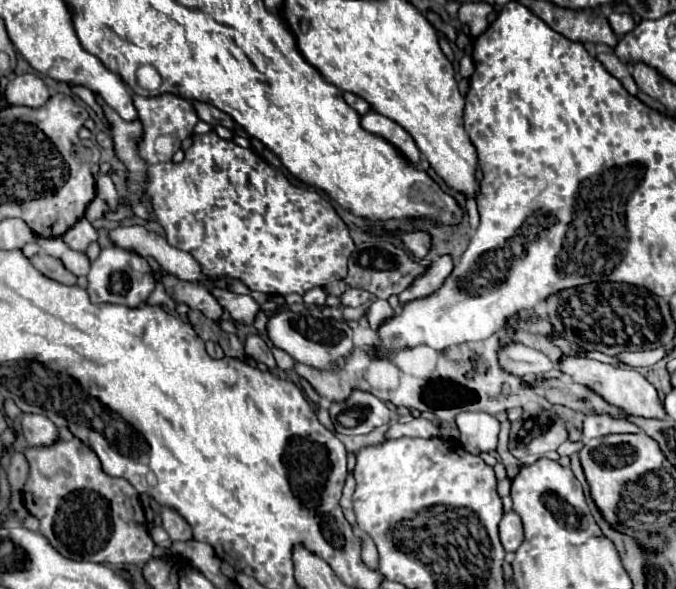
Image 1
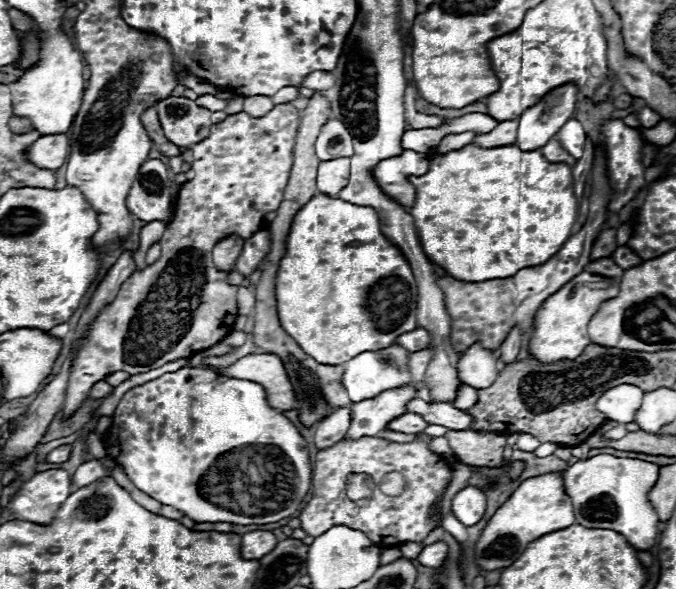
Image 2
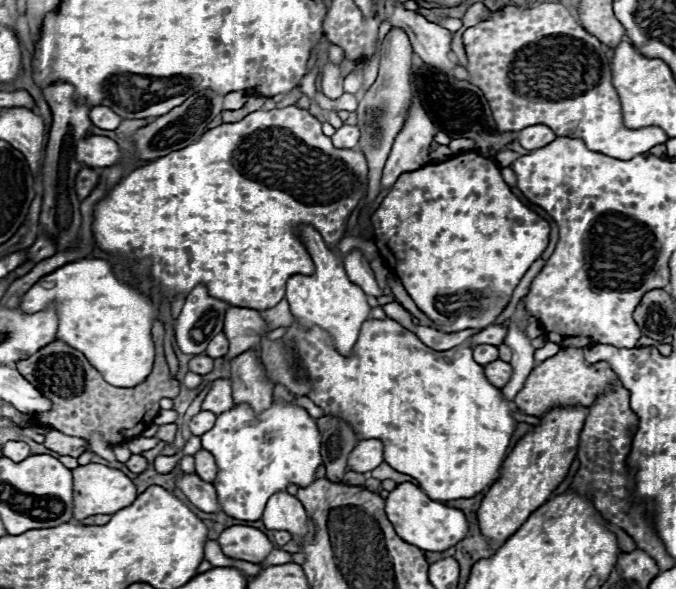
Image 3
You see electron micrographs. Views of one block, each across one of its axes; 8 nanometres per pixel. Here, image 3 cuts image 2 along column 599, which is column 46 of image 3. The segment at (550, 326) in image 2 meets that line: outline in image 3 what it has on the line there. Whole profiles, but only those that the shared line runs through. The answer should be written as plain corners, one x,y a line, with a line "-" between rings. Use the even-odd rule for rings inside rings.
84,258
46,274
20,296
18,308
24,314
34,314
46,310
52,302
58,314
56,340
80,350
108,384
132,388
150,374
154,362
150,328
152,320
158,318
158,308
152,304
150,296
120,282
108,260

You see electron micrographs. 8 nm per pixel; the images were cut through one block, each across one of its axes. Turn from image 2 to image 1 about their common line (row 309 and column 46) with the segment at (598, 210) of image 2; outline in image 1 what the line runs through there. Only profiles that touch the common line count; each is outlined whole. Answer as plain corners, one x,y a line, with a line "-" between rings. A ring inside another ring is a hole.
78,438
70,442
56,440
50,446
26,448
24,452
30,474
26,486
22,490
22,500
26,510
40,520
40,532
46,540
66,558
70,560
86,560
98,564
146,564
152,558
154,540
148,534
144,510
134,486
130,486
124,478
106,476
98,456

